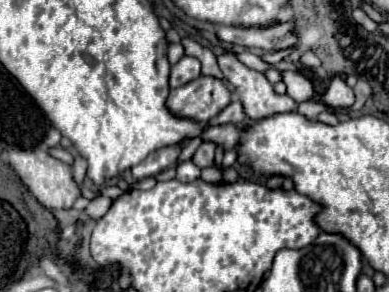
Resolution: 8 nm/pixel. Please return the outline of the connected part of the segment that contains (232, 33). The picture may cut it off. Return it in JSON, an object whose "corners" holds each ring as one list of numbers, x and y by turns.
{"corners":[[276,20,266,28,234,28,220,24,218,38,230,44,242,44,248,48,262,48,262,50,280,50,292,46,298,36,292,30,292,22]]}

